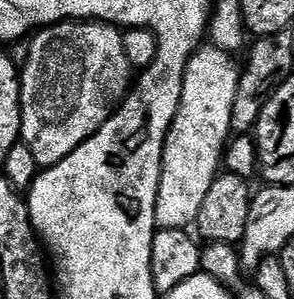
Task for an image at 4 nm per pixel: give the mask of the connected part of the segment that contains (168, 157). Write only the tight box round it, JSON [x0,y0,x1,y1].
[154,47,240,230]

